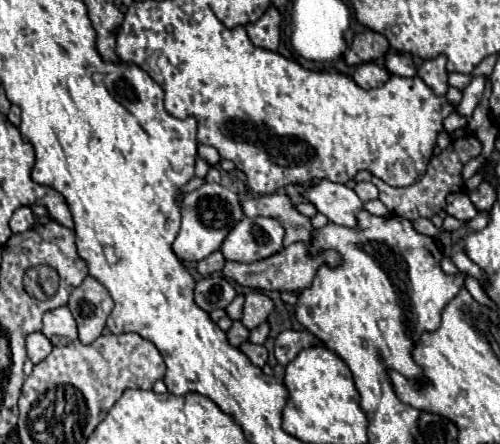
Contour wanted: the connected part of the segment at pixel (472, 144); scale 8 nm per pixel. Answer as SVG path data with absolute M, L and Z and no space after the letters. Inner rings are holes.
M468 135L468 137L462 137L462 139L456 139L452 141L440 155L434 155L428 163L428 169L424 173L424 177L410 185L410 187L392 187L388 183L384 183L382 179L374 177L372 173L368 171L360 171L354 179L356 181L370 181L378 187L378 199L388 207L388 211L392 215L400 215L400 217L406 217L410 221L416 221L420 217L426 217L426 219L432 219L436 213L440 213L442 209L446 209L446 195L456 191L456 189L462 189L462 167L478 157L482 153L482 145L480 141L474 137L474 135Z

